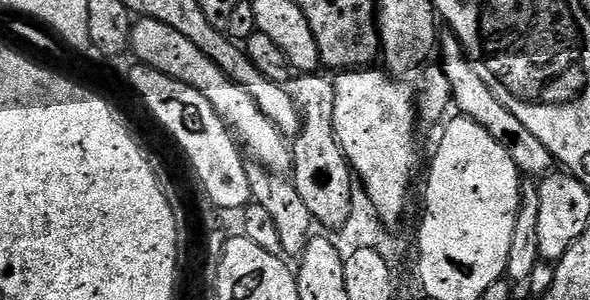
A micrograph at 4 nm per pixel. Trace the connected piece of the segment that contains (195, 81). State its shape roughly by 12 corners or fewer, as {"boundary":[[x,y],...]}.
{"boundary":[[138,17],[129,52],[200,91],[257,164],[286,175],[291,142],[192,39]]}

